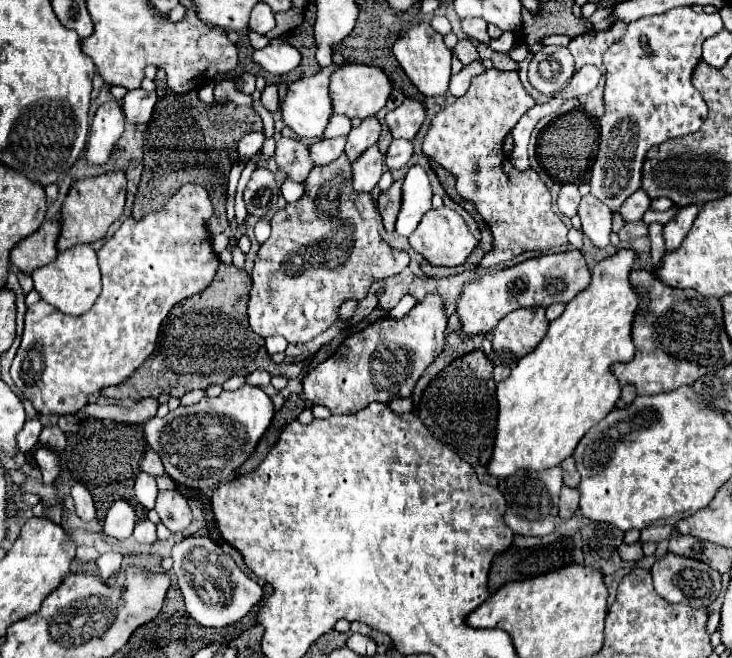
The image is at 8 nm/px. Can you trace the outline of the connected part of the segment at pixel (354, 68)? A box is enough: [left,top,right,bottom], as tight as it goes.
[330,63,392,119]

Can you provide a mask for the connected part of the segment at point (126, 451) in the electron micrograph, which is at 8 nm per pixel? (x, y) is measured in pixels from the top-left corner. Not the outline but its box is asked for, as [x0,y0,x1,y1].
[60,417,146,521]

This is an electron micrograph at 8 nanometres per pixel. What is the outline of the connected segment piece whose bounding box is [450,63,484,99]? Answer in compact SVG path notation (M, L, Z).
M470 63L470 65L466 65L458 75L452 75L452 79L450 79L450 95L456 97L456 99L460 99L460 97L468 91L470 79L472 79L474 75L482 73L482 71L484 71L482 63Z

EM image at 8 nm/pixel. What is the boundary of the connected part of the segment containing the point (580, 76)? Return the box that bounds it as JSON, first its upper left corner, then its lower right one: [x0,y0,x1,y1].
[562,65,600,99]

